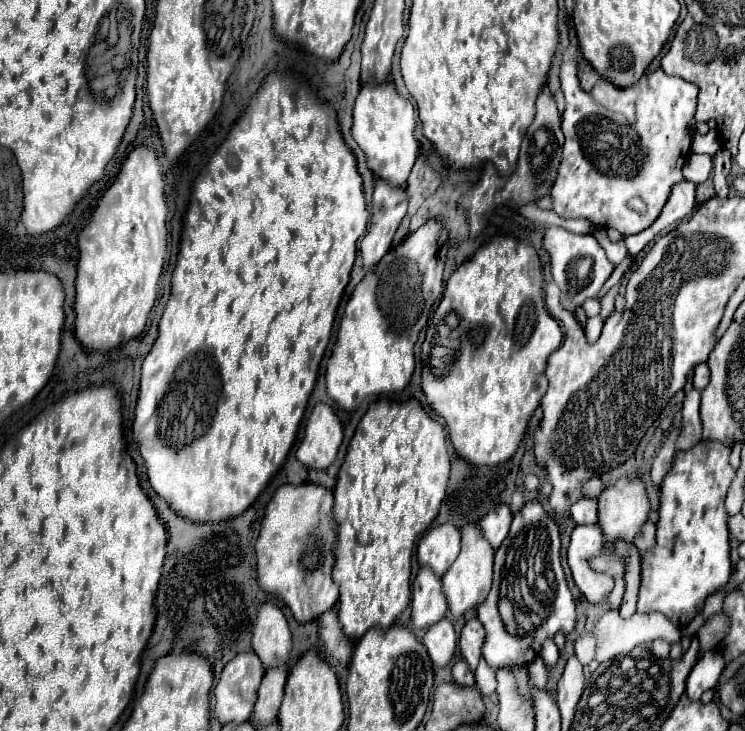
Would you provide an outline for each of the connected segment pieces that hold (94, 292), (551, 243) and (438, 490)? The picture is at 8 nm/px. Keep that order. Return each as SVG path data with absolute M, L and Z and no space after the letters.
M136 147L114 185L104 193L90 225L78 237L76 339L92 351L110 351L138 337L156 303L158 279L166 259L166 201L160 163L150 147Z
M548 227L544 233L542 247L550 255L552 277L562 291L562 305L568 307L570 311L580 307L586 299L598 297L602 285L614 271L614 265L610 263L610 259L606 257L606 251L596 241L594 235L576 235L562 227Z
M386 399L376 401L374 405L370 405L370 409L366 411L366 415L362 417L356 435L350 441L348 447L348 455L342 463L342 469L338 473L338 481L334 487L334 511L332 511L332 519L334 519L334 527L336 527L336 549L334 549L334 567L332 567L332 579L340 589L340 599L338 599L338 619L342 625L342 631L346 637L350 637L352 641L358 641L370 627L380 627L380 629L388 629L394 619L406 609L408 601L410 601L410 571L412 571L412 549L414 549L414 541L418 539L418 535L422 531L426 531L432 521L436 519L442 499L446 495L446 485L448 485L448 477L450 477L450 459L448 459L448 451L446 451L446 435L444 435L444 427L434 421L430 415L426 415L426 411L420 407L418 401L410 399L406 403L392 403Z

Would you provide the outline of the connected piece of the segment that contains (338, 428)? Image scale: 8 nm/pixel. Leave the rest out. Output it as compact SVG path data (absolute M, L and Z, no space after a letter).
M316 403L306 421L306 435L296 451L296 457L306 467L324 471L336 459L342 437L342 423L338 421L332 407L326 403Z

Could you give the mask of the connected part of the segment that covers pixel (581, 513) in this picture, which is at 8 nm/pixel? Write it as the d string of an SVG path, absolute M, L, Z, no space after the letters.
M583 497L570 509L571 517L577 525L598 522L598 502L596 498Z

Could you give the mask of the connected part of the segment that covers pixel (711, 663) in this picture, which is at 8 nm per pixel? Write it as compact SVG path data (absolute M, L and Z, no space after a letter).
M706 651L690 671L690 677L686 681L686 695L696 701L706 689L714 689L724 667L726 661L718 651Z

